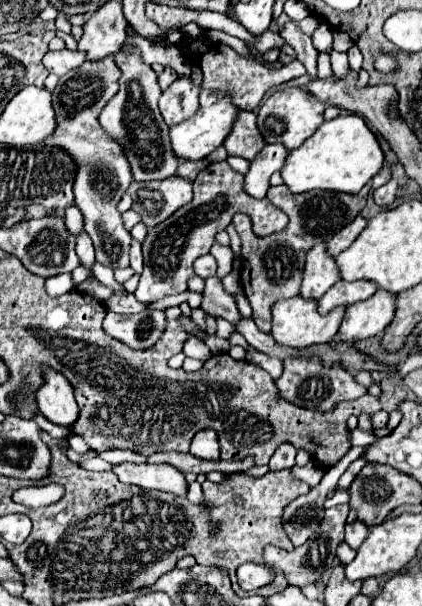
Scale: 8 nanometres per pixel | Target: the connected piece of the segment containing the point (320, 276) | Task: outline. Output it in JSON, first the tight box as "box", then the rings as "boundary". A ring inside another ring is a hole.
{"box":[299,243,339,299],"boundary":[[[317,243],[305,257],[305,271],[299,295],[303,299],[321,299],[339,281],[339,269],[325,251],[325,243]]]}

